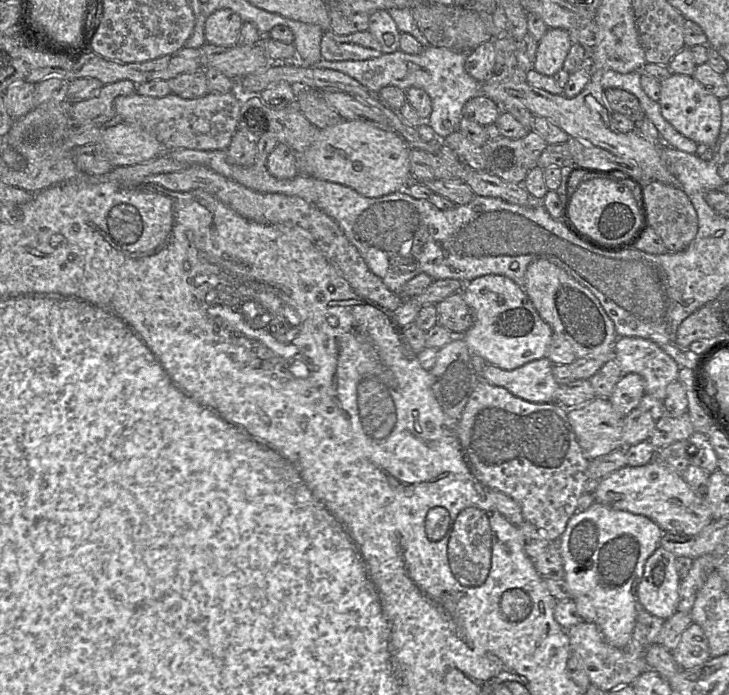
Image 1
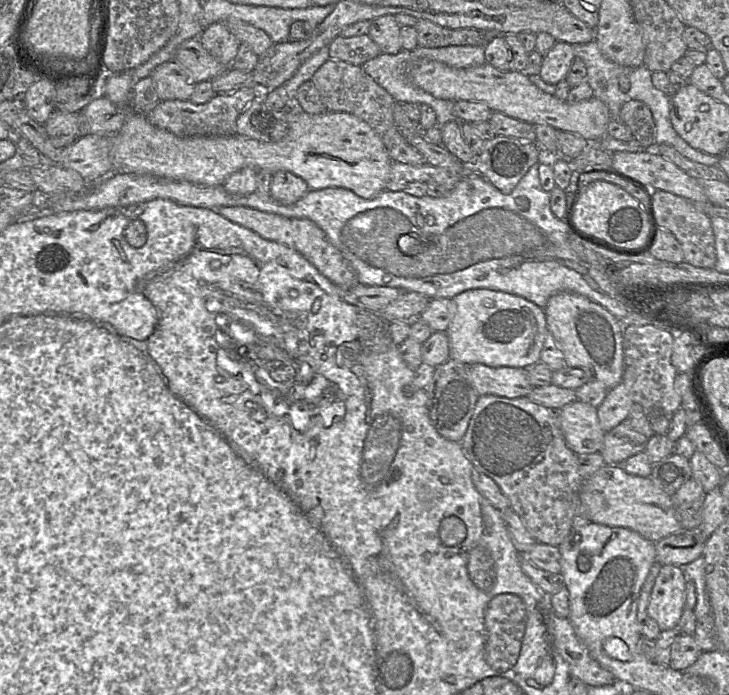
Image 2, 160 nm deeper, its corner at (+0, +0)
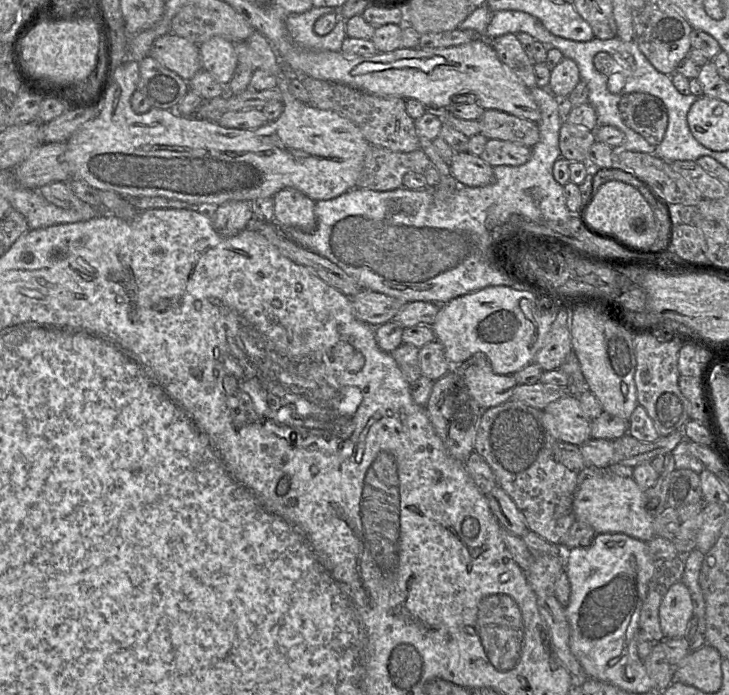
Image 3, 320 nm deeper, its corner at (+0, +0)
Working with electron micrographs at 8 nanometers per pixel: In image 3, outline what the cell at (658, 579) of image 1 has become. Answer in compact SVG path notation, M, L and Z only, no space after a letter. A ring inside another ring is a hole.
M682 581L672 585L659 607L659 621L665 639L683 638L693 615L693 602Z

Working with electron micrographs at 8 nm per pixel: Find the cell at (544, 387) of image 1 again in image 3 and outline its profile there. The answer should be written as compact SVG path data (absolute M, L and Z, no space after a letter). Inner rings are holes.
M475 354L465 362L452 367L472 399L486 410L511 399L518 385L514 375L494 373L484 354Z

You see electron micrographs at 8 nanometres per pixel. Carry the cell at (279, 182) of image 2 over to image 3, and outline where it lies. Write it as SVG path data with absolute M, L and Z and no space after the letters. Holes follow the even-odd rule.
M284 188L273 197L274 220L282 228L297 228L303 232L313 232L317 227L314 211L315 203L308 196L294 188Z

